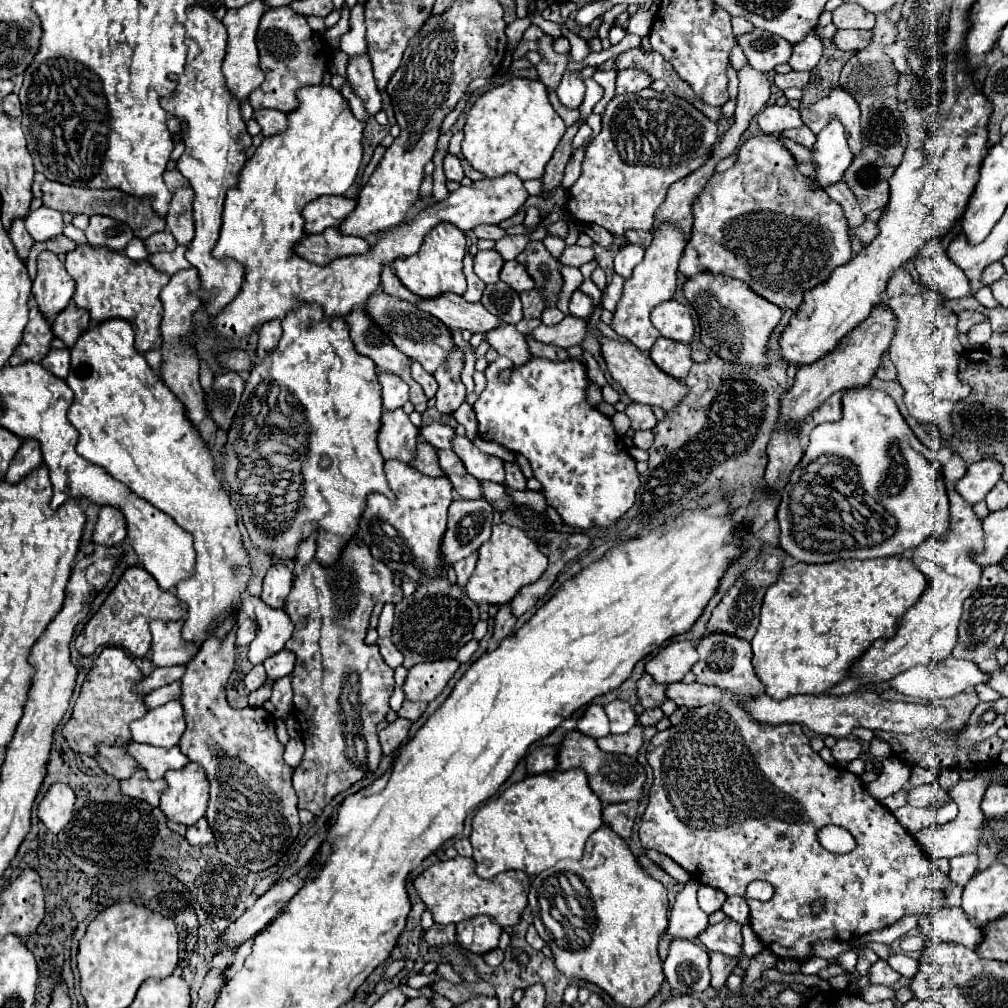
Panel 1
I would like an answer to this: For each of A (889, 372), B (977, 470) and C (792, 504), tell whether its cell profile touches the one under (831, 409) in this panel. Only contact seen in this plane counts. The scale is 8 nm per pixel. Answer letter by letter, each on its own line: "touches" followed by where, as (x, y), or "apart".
A: apart
B: apart
C: touches (839, 417)

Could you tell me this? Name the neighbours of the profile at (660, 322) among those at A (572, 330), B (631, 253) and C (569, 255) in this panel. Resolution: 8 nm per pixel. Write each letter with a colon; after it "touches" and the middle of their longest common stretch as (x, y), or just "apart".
A: apart
B: apart
C: apart

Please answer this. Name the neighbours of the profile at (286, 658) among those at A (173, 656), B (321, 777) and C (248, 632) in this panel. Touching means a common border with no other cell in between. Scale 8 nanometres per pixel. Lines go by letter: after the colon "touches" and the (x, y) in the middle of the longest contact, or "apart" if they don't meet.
A: apart
B: touches (295, 659)
C: apart

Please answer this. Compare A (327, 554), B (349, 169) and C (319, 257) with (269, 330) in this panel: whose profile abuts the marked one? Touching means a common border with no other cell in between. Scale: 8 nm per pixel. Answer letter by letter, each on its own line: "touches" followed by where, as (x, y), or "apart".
A: touches (277, 343)
B: touches (270, 320)
C: apart

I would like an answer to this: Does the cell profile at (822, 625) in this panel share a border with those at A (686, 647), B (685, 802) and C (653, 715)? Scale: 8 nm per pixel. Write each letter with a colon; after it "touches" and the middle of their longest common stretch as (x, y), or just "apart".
A: apart
B: touches (754, 668)
C: apart

